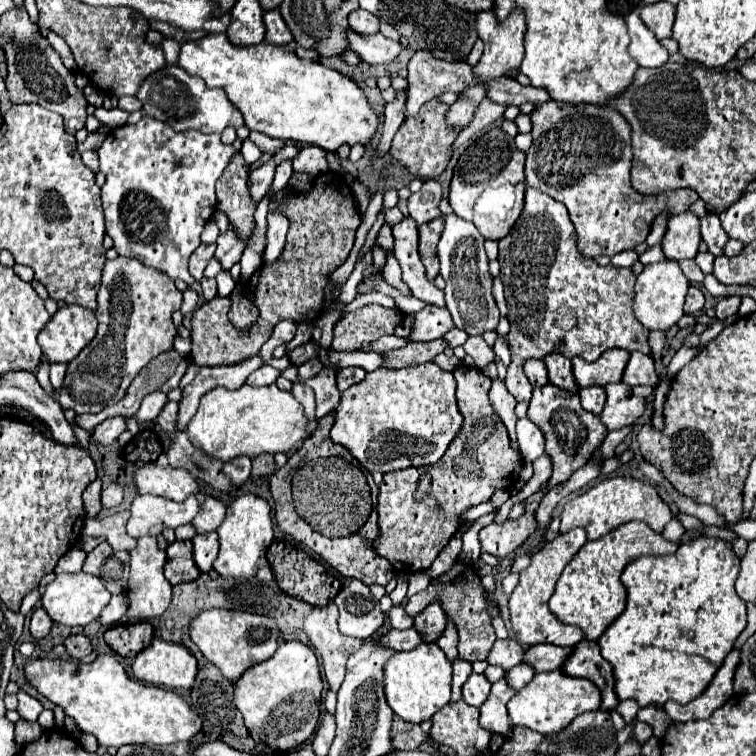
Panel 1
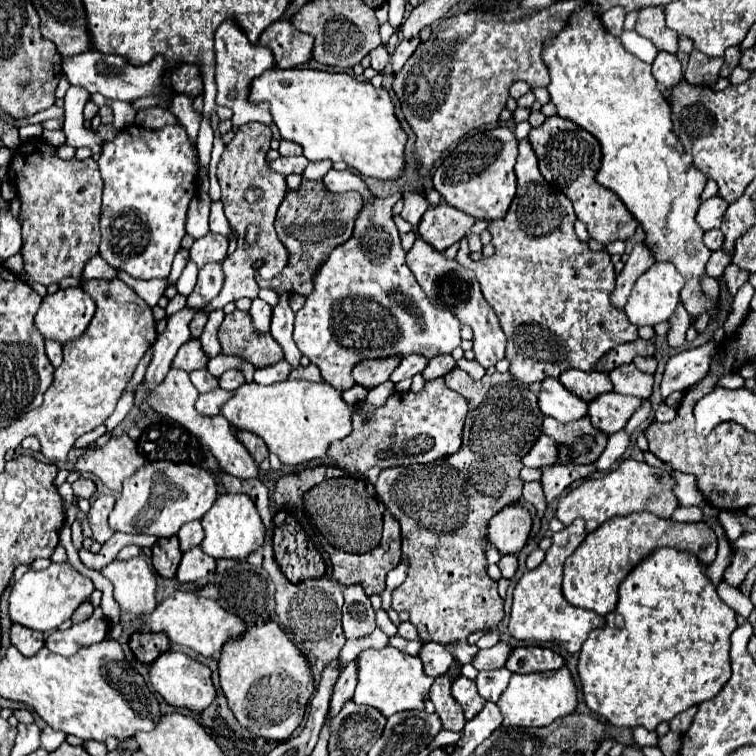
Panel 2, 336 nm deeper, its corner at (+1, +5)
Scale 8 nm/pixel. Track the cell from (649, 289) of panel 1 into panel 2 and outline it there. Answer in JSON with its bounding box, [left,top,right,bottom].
[625,263,683,327]

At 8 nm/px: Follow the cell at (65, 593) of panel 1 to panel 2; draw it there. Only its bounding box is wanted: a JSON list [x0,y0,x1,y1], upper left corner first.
[9,563,95,631]

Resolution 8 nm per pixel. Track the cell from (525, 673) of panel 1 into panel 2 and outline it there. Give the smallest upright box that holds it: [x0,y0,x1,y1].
[475,669,511,701]

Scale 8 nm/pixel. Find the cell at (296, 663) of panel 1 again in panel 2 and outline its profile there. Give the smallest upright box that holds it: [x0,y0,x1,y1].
[219,621,315,741]

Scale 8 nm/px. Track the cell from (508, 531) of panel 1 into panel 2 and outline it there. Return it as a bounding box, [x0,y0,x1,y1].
[489,505,533,553]

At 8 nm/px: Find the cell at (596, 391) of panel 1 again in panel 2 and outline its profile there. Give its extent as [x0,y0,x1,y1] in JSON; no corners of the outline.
[589,393,645,435]

